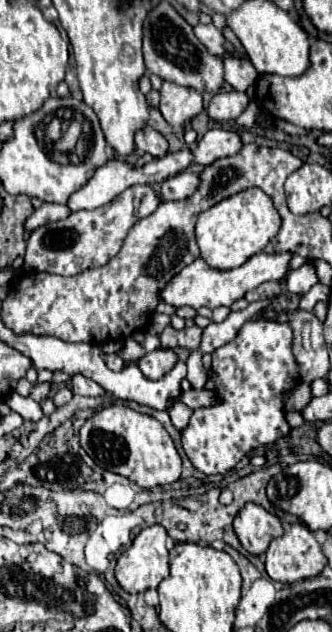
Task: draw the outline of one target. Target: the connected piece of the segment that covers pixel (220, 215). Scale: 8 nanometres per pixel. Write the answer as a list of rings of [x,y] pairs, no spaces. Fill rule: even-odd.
[[[248,188],[204,210],[198,216],[196,240],[200,246],[200,256],[208,262],[208,266],[216,270],[232,270],[242,266],[250,256],[262,252],[278,230],[280,214],[274,208],[272,198],[260,188]]]

